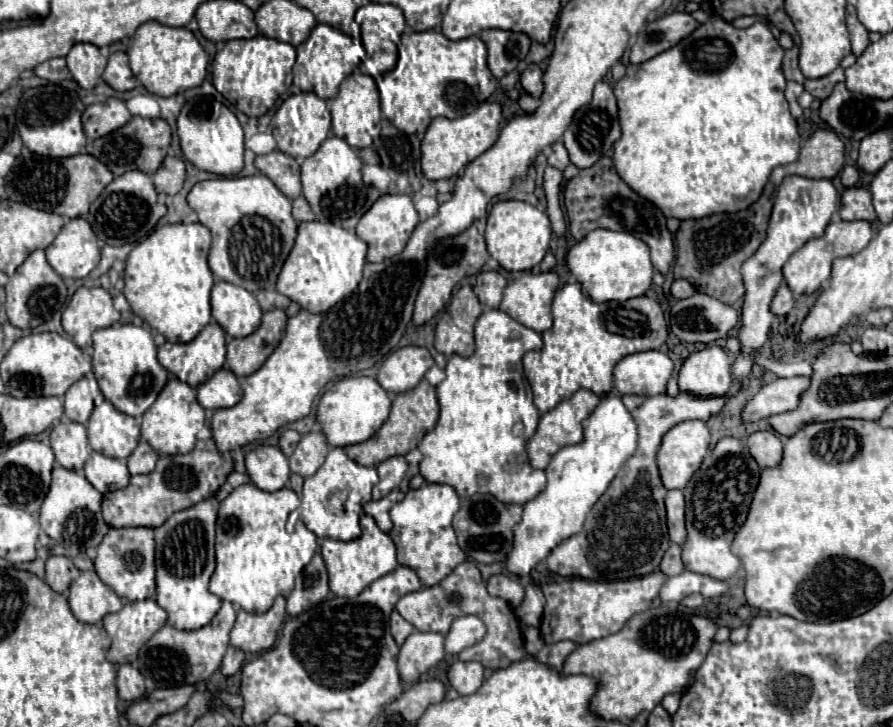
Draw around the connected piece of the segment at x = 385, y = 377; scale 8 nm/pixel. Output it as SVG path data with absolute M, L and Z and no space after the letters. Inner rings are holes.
M400 347L380 367L376 379L388 393L402 393L416 387L424 373L434 365L434 359L426 347Z

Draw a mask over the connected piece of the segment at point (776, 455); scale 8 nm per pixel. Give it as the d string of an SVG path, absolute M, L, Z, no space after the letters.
M772 431L752 433L746 441L746 447L750 455L756 459L756 463L760 465L760 469L776 467L782 459L782 441Z

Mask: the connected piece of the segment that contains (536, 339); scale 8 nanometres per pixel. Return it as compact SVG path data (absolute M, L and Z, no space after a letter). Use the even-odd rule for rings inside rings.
M500 309L482 313L476 323L476 351L466 361L452 355L446 365L446 379L436 387L440 401L440 419L436 427L418 445L422 453L420 475L428 483L444 483L456 489L460 497L474 493L488 493L502 503L524 505L546 487L546 475L542 469L534 469L528 459L526 443L532 439L538 427L540 413L532 401L532 389L522 373L522 357L530 349L540 349L540 333L514 321Z

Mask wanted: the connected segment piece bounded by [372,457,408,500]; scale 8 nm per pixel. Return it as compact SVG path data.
M390 457L390 459L382 461L376 469L378 469L378 475L380 475L380 483L378 483L378 487L373 487L373 500L381 499L383 495L388 495L390 491L398 489L400 481L402 481L402 477L408 469L408 463L406 463L404 457Z

